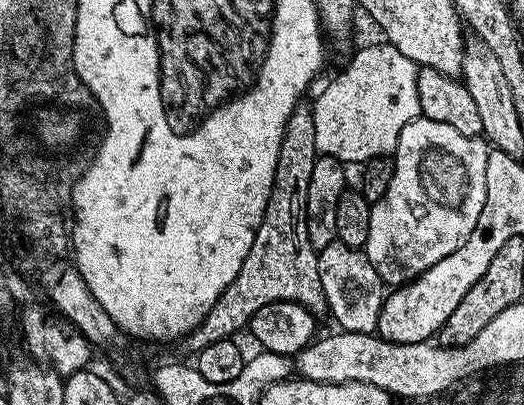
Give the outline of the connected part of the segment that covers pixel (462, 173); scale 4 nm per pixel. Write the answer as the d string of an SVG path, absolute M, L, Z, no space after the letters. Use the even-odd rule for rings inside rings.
M418 118L407 122L407 126L403 126L403 130L399 134L397 151L392 157L393 177L391 178L391 186L387 186L387 190L371 207L369 233L363 249L365 257L369 259L371 266L375 266L379 278L386 286L408 284L415 277L422 276L431 266L435 266L435 262L439 262L439 258L447 258L447 254L459 250L459 246L463 246L463 242L467 242L471 230L475 230L475 222L479 222L479 214L483 214L483 202L487 198L487 158L490 151L490 145L481 136L459 134L459 130L447 126L447 122L435 122L434 120Z

